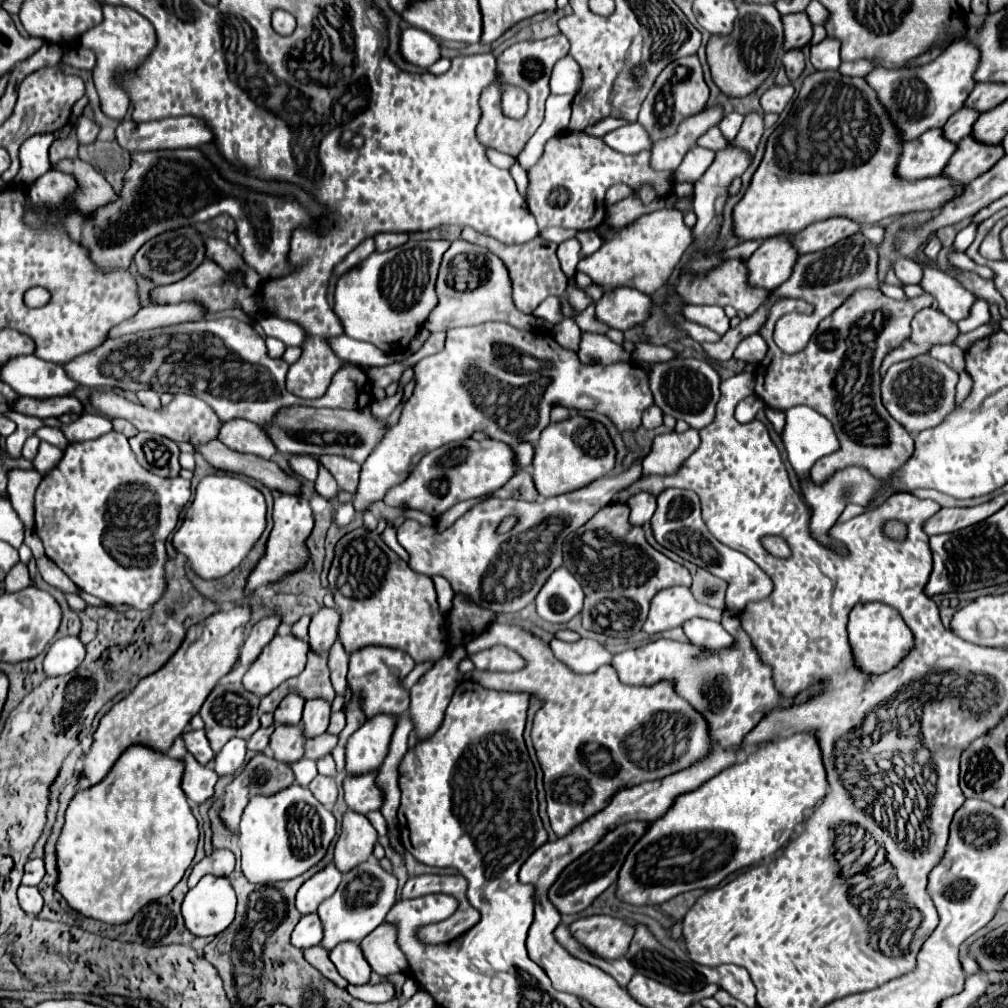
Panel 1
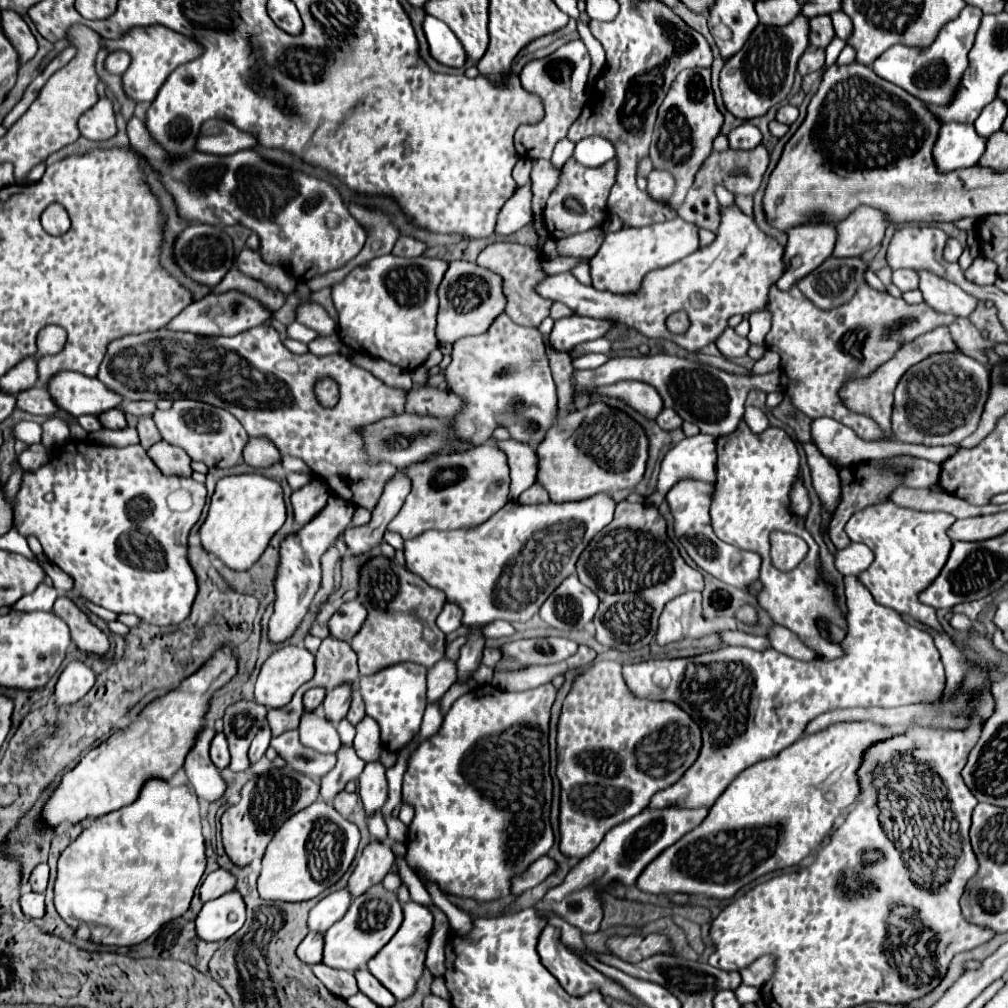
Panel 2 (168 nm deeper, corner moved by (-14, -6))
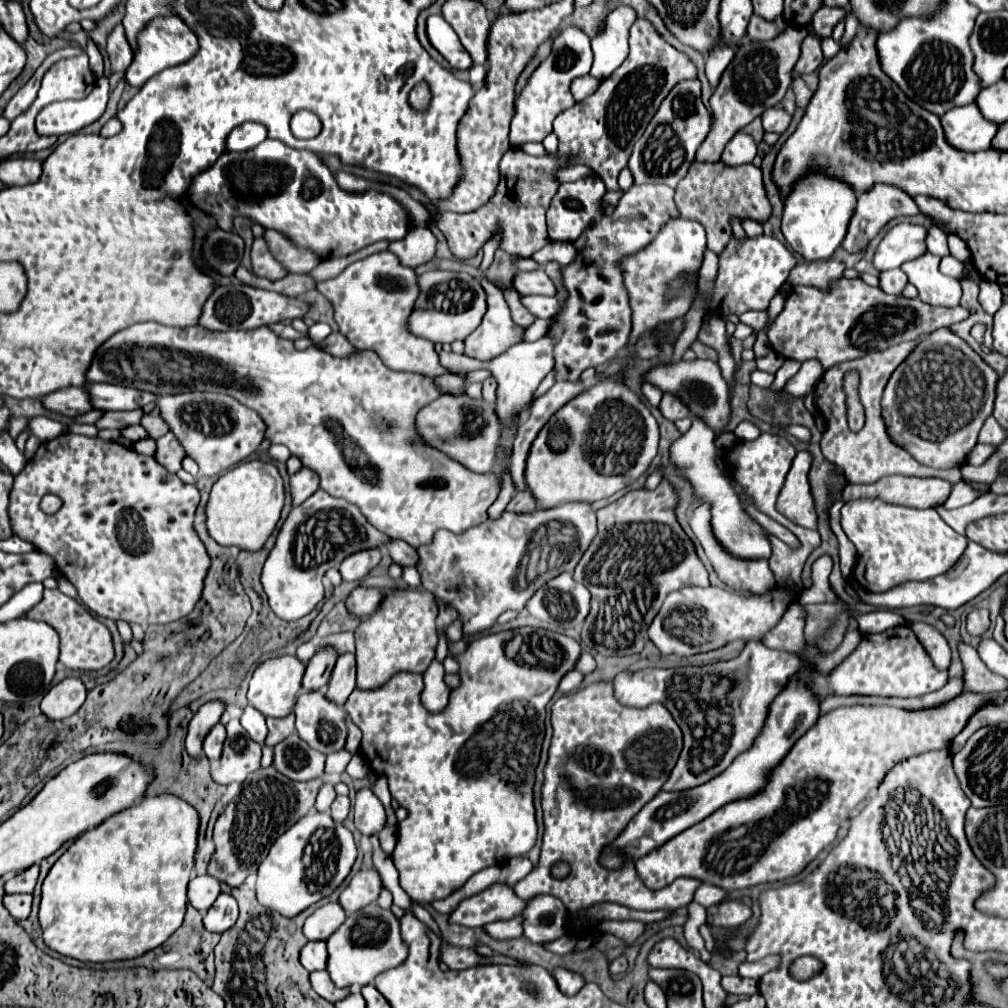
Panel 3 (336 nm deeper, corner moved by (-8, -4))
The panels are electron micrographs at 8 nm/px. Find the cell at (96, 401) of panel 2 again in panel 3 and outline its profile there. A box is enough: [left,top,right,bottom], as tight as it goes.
[88,383,158,411]

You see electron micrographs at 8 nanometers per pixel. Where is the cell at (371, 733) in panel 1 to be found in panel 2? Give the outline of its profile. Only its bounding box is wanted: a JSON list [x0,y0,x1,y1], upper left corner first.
[358,761,388,815]

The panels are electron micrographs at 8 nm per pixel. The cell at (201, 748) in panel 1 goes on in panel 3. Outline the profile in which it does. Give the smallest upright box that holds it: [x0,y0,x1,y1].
[204,723,226,761]

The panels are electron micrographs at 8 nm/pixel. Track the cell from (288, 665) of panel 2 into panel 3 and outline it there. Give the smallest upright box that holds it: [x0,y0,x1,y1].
[248,655,306,717]

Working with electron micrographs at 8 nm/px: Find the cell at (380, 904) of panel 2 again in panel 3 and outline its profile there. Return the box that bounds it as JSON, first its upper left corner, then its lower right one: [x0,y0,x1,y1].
[326,903,408,987]

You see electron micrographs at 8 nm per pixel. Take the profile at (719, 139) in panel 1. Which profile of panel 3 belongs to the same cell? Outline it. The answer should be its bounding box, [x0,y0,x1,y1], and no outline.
[696,27,808,163]

